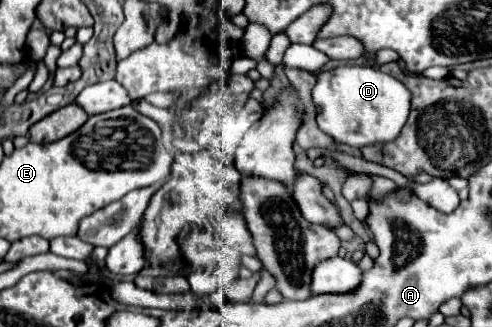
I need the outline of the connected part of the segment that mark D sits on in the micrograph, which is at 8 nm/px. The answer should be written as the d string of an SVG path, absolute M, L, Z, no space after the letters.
M339 66L321 72L313 88L313 102L319 106L319 128L339 144L353 148L393 142L411 112L409 90L397 78L373 66Z

